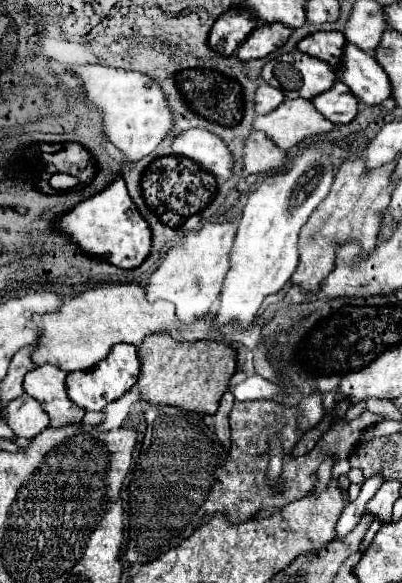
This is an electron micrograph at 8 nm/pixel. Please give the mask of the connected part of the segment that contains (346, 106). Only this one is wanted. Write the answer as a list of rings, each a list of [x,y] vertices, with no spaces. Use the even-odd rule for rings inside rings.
[[[337,81],[329,91],[321,93],[311,101],[317,107],[317,111],[323,113],[335,125],[351,123],[359,113],[357,97],[353,97],[353,93],[349,93],[347,85],[341,85],[341,81]]]

